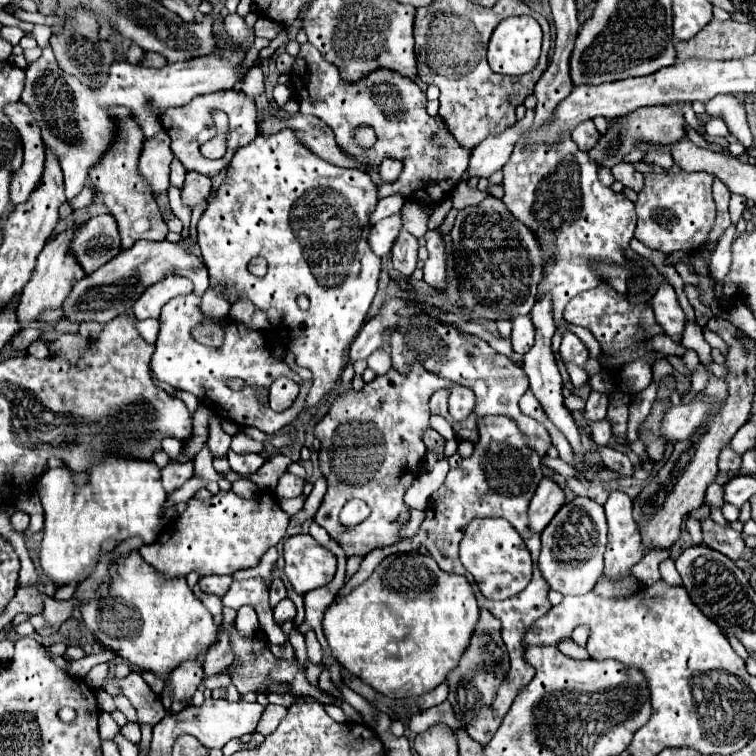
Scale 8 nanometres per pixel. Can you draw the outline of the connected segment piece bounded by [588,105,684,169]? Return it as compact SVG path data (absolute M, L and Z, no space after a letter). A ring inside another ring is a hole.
M656 105L656 107L644 107L638 109L626 117L620 117L616 121L610 121L610 129L606 135L600 137L598 145L594 149L590 149L590 157L592 161L596 161L600 167L614 167L622 161L624 155L628 155L634 145L638 141L648 141L648 143L656 143L656 145L670 145L674 141L678 141L684 135L684 115L668 105Z

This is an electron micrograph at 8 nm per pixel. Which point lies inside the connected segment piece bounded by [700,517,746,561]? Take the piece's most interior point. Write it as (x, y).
(724, 539)

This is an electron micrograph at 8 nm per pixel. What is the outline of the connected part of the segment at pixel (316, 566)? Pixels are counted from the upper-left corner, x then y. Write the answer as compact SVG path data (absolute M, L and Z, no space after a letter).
M298 533L284 541L286 575L292 587L304 595L324 587L336 573L336 555L324 549L310 533Z

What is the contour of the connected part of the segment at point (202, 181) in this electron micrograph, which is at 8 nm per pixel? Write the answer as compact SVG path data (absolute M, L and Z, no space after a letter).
M188 173L184 189L182 189L182 201L184 201L184 205L194 207L202 199L206 199L210 195L210 191L212 191L210 177L206 177L202 173Z

